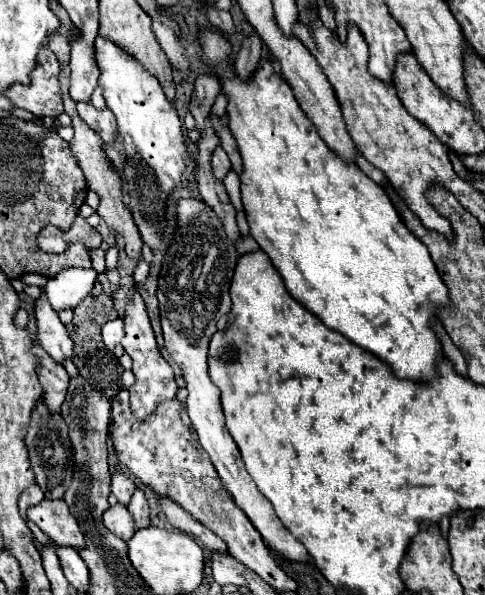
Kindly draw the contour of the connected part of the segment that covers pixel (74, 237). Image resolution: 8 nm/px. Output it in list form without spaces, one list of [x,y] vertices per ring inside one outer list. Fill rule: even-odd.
[[[78,216],[76,222],[72,224],[72,228],[68,230],[68,238],[70,238],[70,242],[80,242],[80,244],[84,244],[88,250],[98,248],[100,242],[102,242],[100,234],[98,234],[82,216]]]

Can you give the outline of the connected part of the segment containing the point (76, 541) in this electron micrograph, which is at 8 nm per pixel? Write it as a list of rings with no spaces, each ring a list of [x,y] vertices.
[[[44,498],[40,504],[28,508],[28,520],[32,520],[58,546],[84,548],[84,534],[64,500]]]

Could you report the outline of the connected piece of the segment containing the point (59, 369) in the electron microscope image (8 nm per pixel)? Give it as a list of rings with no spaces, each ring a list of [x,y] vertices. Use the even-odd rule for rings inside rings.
[[[38,344],[32,346],[32,352],[38,356],[38,380],[44,388],[44,402],[52,412],[60,412],[60,404],[64,402],[66,390],[68,390],[68,374],[64,370],[62,364],[56,364],[46,352],[44,348],[40,348]]]

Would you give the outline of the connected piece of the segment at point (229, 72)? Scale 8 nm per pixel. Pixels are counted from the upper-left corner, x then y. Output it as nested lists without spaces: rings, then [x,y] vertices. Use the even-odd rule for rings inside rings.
[[[198,30],[198,42],[200,42],[200,58],[204,62],[204,66],[212,68],[218,82],[220,82],[220,92],[228,98],[228,106],[226,106],[226,114],[228,114],[228,128],[236,140],[238,152],[242,156],[242,172],[240,172],[240,188],[242,188],[242,204],[244,204],[244,212],[246,212],[246,220],[250,226],[250,236],[258,242],[258,246],[270,256],[272,264],[276,266],[276,270],[280,272],[288,292],[304,306],[308,308],[312,314],[316,314],[328,328],[334,328],[336,332],[348,336],[348,340],[352,340],[354,344],[362,346],[364,350],[376,354],[380,360],[384,360],[386,364],[390,364],[390,368],[394,370],[396,376],[400,378],[410,378],[410,380],[430,380],[436,376],[436,360],[442,354],[442,346],[436,338],[436,334],[430,328],[430,318],[436,316],[438,308],[444,308],[448,304],[448,290],[442,282],[442,278],[436,272],[436,266],[430,258],[428,248],[404,226],[402,218],[398,216],[396,208],[392,206],[390,198],[386,196],[384,188],[378,186],[374,180],[370,180],[356,164],[348,164],[346,160],[340,160],[340,156],[336,156],[336,152],[332,152],[324,140],[320,138],[320,134],[316,132],[316,126],[304,116],[302,108],[296,104],[296,98],[290,90],[290,86],[286,84],[284,78],[280,78],[274,68],[272,62],[268,58],[260,60],[260,66],[256,66],[256,76],[252,76],[252,80],[240,80],[240,76],[236,76],[236,70],[232,66],[232,46],[230,42],[216,30]]]

